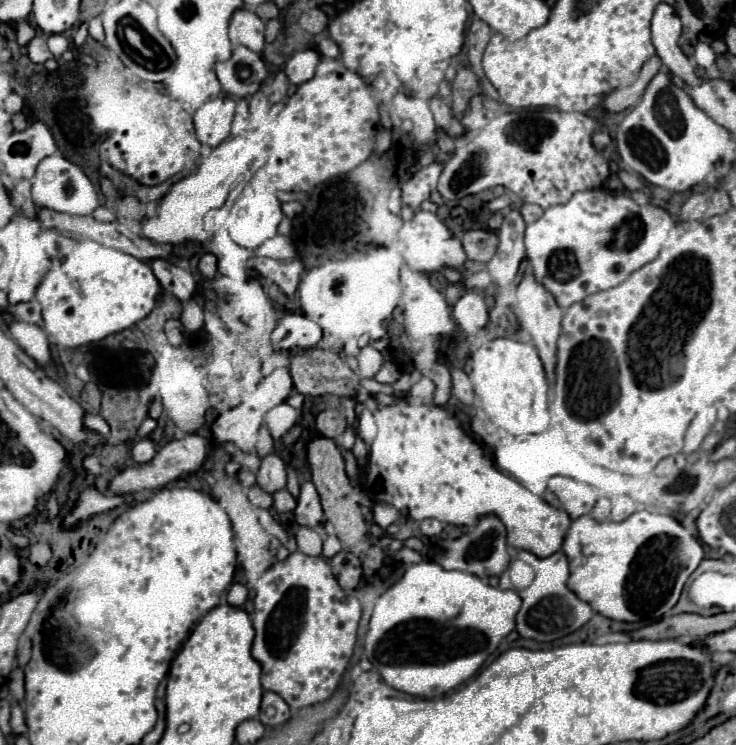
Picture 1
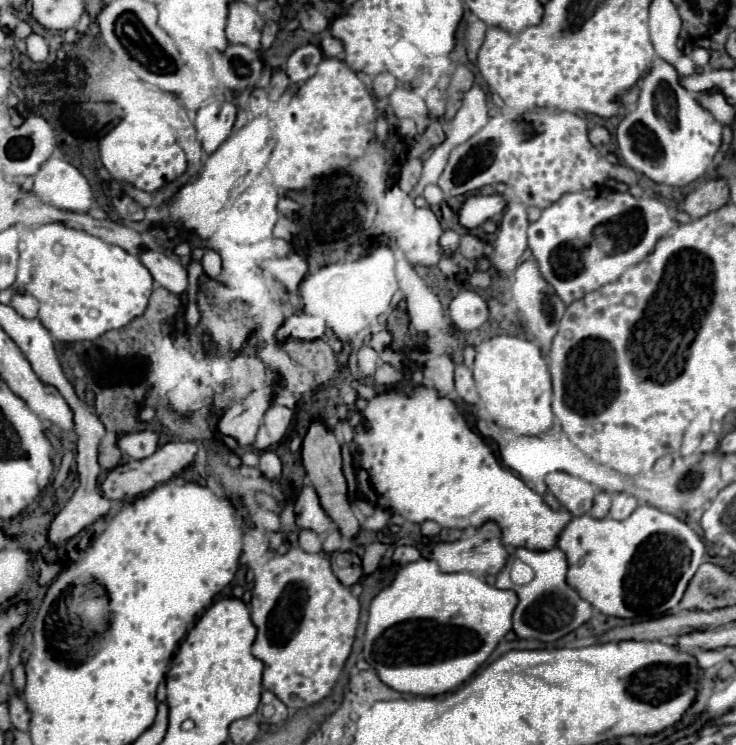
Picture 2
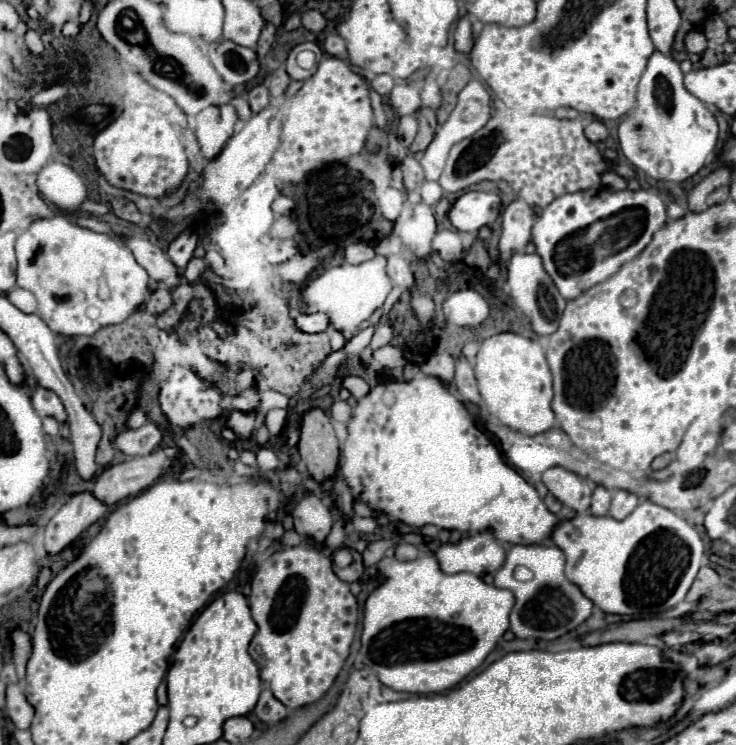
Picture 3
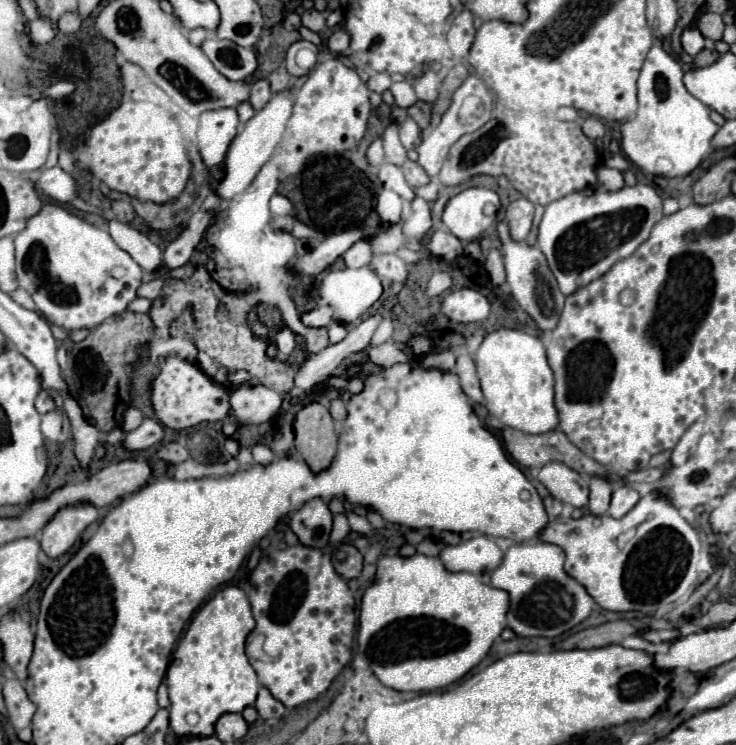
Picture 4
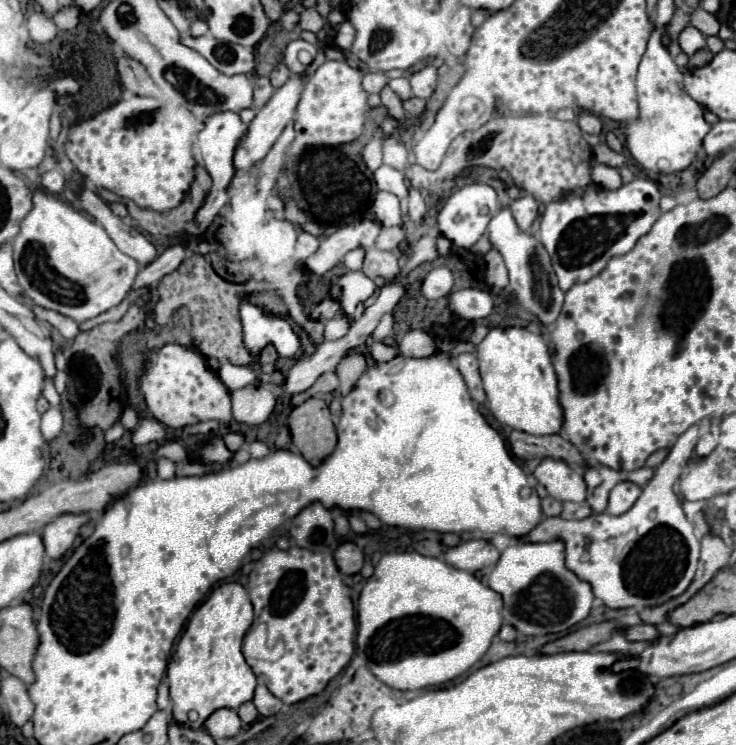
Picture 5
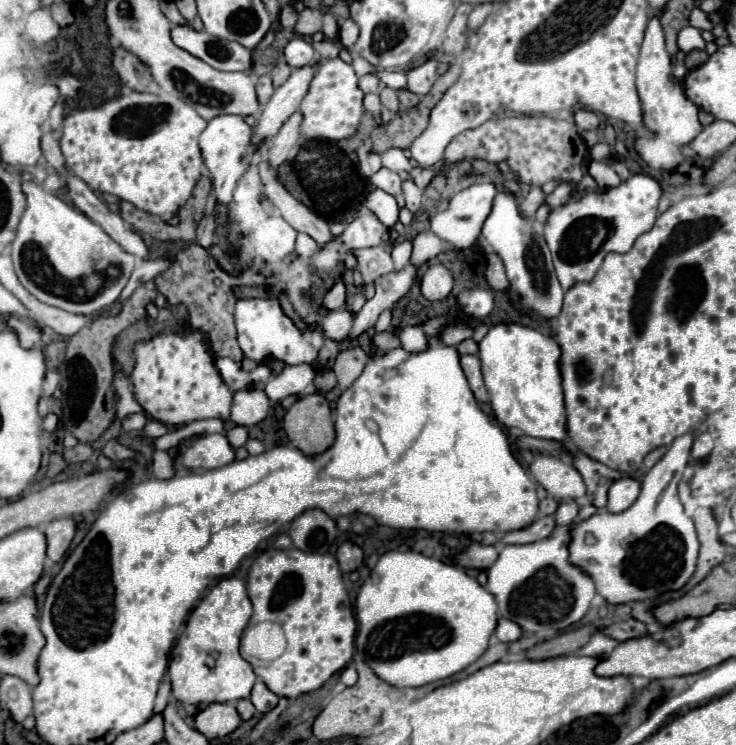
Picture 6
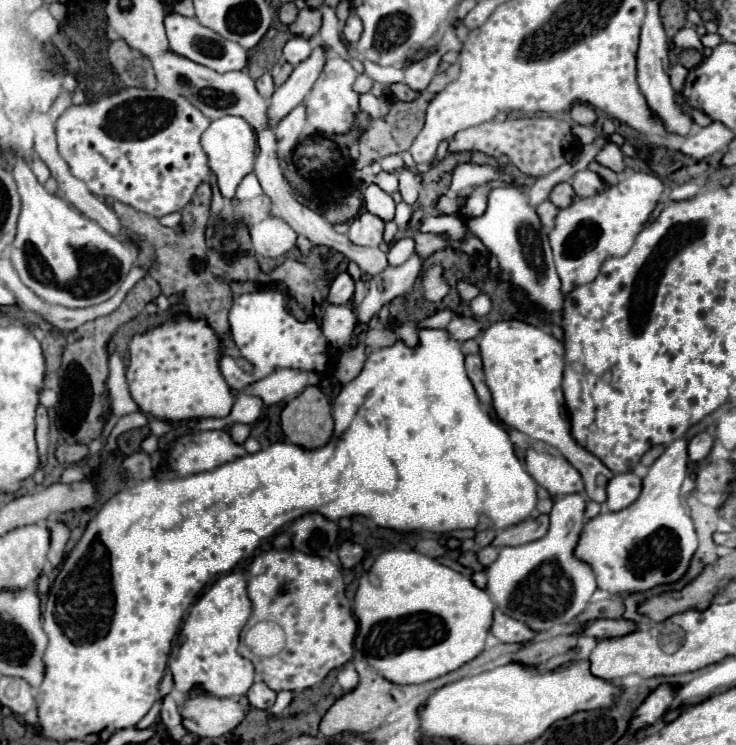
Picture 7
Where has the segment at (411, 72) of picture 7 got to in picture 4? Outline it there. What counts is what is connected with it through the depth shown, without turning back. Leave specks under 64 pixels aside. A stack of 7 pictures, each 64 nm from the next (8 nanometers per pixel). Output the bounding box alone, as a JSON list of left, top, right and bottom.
[414,70,438,104]

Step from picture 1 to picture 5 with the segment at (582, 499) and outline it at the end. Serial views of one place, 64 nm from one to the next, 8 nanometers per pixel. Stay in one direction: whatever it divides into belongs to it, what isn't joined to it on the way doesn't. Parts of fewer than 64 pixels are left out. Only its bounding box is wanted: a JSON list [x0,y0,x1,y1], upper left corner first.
[534,460,586,502]

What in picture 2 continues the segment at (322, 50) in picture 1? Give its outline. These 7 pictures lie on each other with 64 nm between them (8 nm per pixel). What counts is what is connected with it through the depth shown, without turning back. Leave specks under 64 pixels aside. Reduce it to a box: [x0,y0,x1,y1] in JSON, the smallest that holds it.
[320,34,344,58]

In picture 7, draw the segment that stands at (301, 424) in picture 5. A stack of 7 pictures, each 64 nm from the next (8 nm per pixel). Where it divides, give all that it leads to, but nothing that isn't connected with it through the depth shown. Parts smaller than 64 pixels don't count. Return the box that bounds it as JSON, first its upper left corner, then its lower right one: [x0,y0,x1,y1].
[280,386,332,450]

